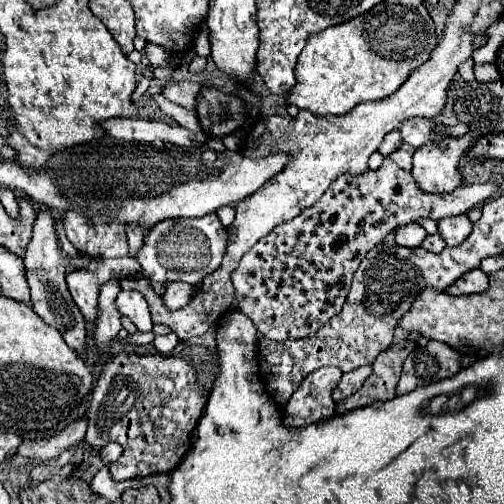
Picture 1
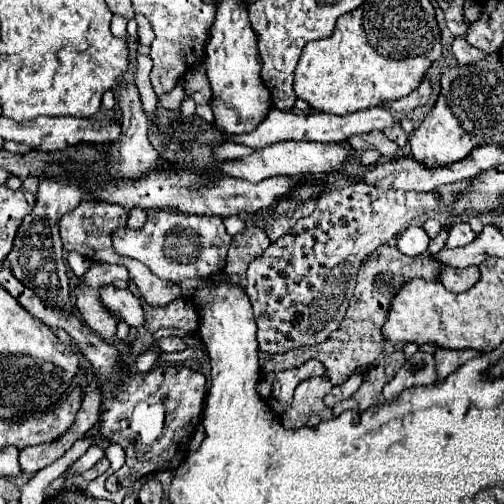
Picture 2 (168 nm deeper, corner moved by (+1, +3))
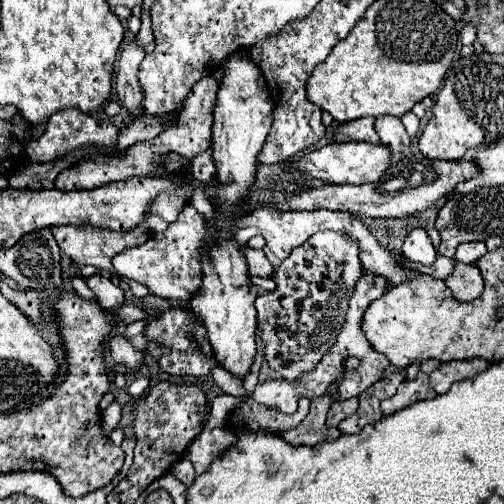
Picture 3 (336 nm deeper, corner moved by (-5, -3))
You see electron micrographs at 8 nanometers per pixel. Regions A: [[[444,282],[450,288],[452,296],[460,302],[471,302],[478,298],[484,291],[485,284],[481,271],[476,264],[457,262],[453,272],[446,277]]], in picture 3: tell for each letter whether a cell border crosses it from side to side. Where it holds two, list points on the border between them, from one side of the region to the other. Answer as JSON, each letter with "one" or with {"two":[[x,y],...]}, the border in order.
{"A":"one"}

